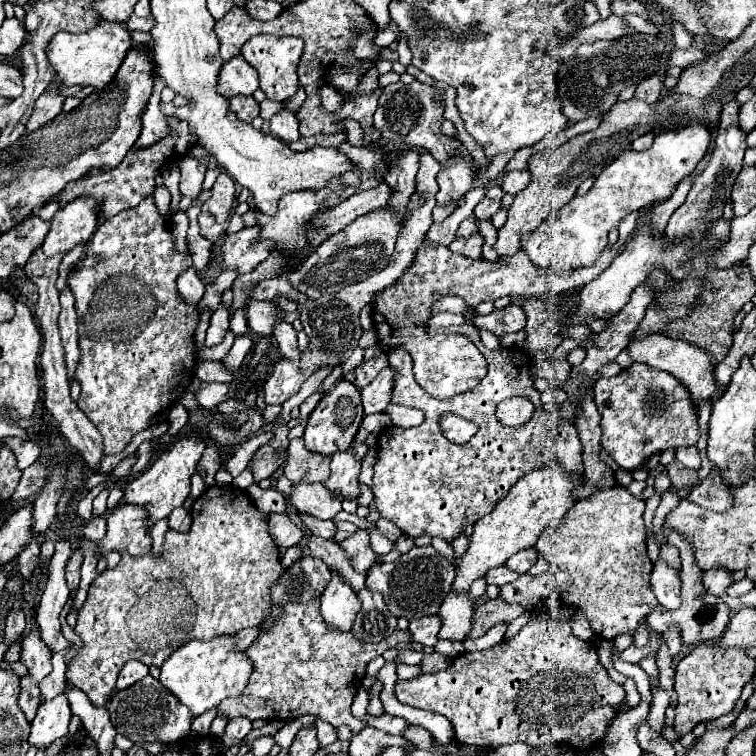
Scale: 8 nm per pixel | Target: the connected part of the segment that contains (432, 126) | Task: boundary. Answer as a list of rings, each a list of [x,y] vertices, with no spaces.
[[[398,82],[398,84],[390,84],[384,88],[382,96],[380,96],[380,104],[378,110],[374,114],[374,126],[378,130],[382,130],[382,136],[390,142],[402,142],[408,146],[418,146],[418,148],[426,148],[430,150],[430,154],[440,162],[446,164],[450,158],[456,156],[460,142],[452,140],[444,134],[440,134],[440,126],[444,122],[442,118],[444,106],[442,106],[442,92],[424,86],[420,82],[414,82],[410,86]]]

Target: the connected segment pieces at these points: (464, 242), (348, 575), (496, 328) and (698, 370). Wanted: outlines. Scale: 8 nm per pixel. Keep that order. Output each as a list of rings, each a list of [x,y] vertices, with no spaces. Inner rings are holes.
[[[476,234],[476,236],[470,236],[470,238],[456,238],[448,248],[452,252],[458,252],[466,258],[472,258],[472,260],[480,260],[482,258],[482,236]]]
[[[310,536],[308,538],[308,548],[310,548],[310,554],[314,558],[322,558],[328,568],[334,568],[340,572],[340,576],[350,582],[350,586],[354,590],[362,590],[364,588],[364,580],[366,580],[366,574],[358,574],[352,566],[350,566],[350,558],[346,558],[346,552],[334,544],[332,540],[324,540],[324,538],[316,538],[316,536]]]
[[[508,304],[506,308],[494,310],[492,314],[486,314],[486,316],[474,314],[470,316],[470,320],[474,320],[478,328],[490,330],[496,336],[508,334],[508,332],[520,332],[526,326],[526,314],[516,304]]]
[[[648,334],[646,338],[638,338],[638,342],[630,342],[626,350],[634,362],[644,362],[656,370],[674,374],[690,390],[690,398],[692,398],[694,406],[700,406],[706,400],[716,400],[718,386],[714,382],[712,358],[702,348],[698,348],[686,340],[668,338],[664,334]]]

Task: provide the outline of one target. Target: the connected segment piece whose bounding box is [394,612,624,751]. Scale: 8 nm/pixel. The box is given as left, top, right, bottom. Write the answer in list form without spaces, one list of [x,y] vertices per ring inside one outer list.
[[[534,612],[520,634],[508,642],[502,640],[484,652],[466,652],[446,670],[436,674],[422,674],[412,680],[398,682],[394,694],[402,704],[444,714],[454,726],[456,742],[486,750],[514,742],[524,742],[528,746],[566,742],[581,751],[592,749],[606,734],[606,728],[620,712],[620,704],[624,700],[624,688],[610,680],[608,672],[598,664],[596,648],[572,634],[568,618],[558,622],[556,616],[548,616],[546,612]]]

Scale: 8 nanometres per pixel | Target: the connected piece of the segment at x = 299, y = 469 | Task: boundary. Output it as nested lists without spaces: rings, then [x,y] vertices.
[[[302,438],[290,440],[284,476],[290,482],[326,482],[330,474],[330,458],[304,448]]]

